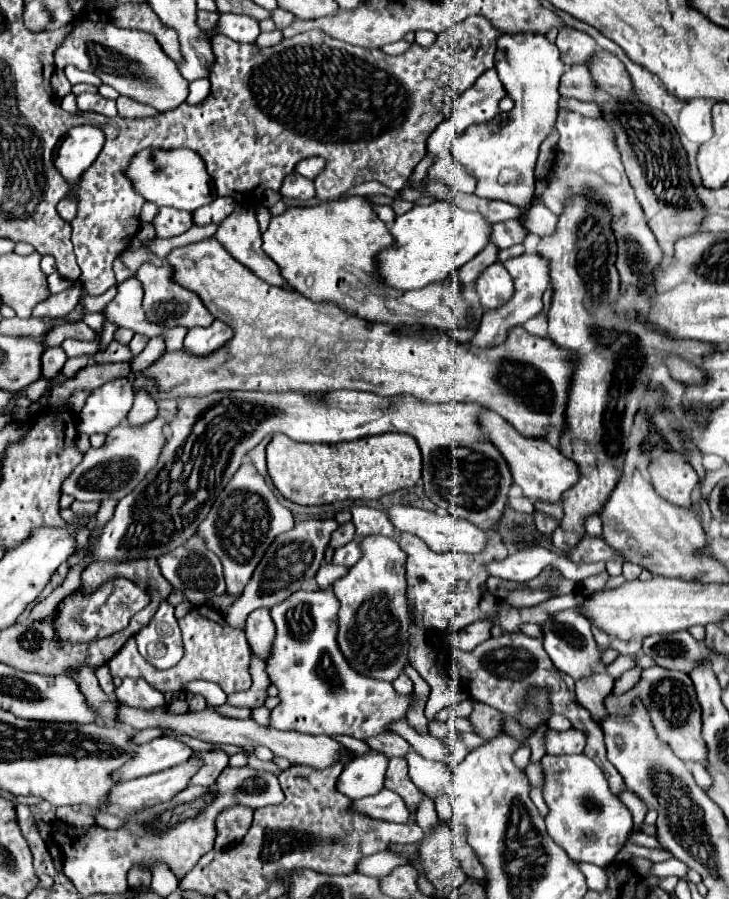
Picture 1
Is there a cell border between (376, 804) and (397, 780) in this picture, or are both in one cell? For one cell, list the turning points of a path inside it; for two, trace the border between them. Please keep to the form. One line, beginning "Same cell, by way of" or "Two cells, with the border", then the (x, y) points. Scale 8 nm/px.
Two cells, with the border (384, 788), (392, 789), (395, 793), (398, 793), (414, 814)

